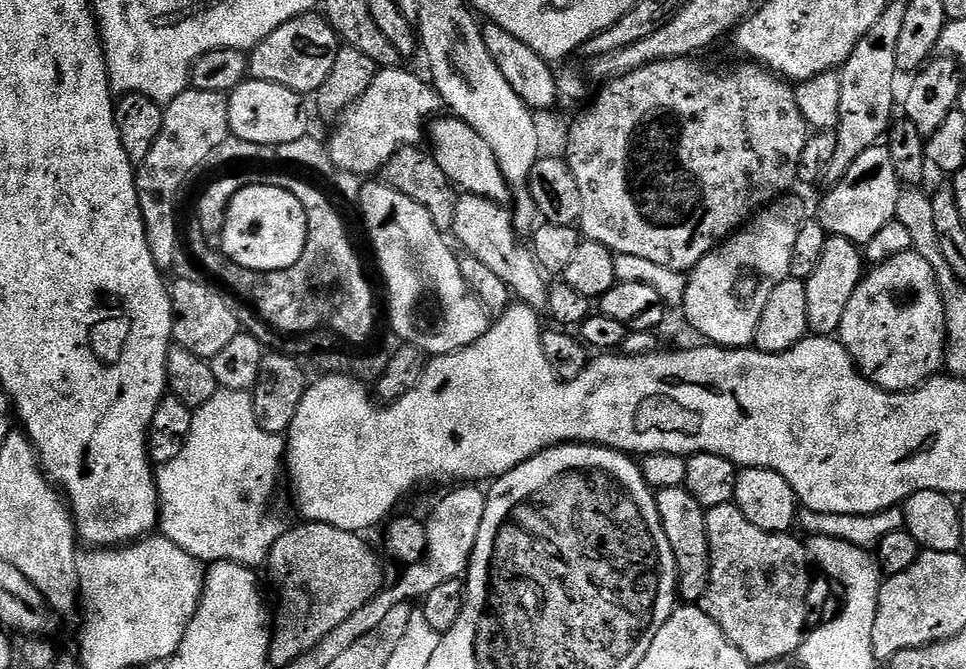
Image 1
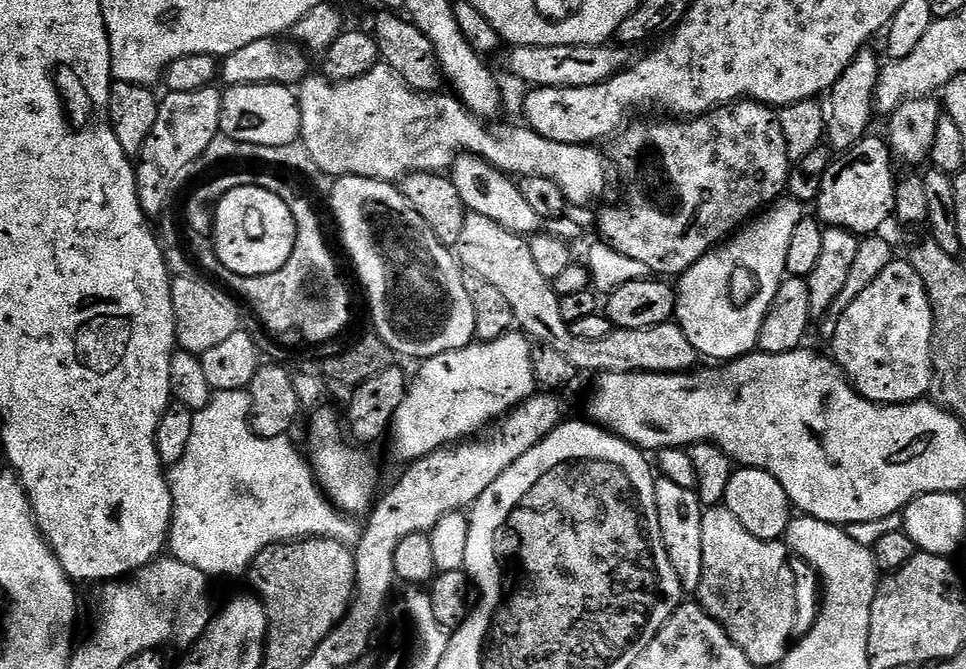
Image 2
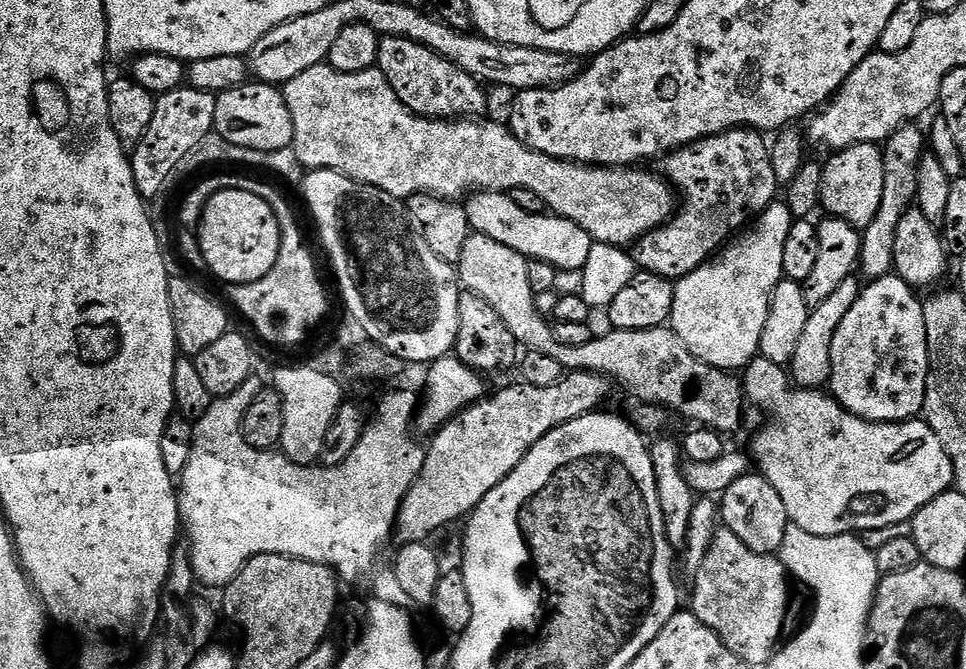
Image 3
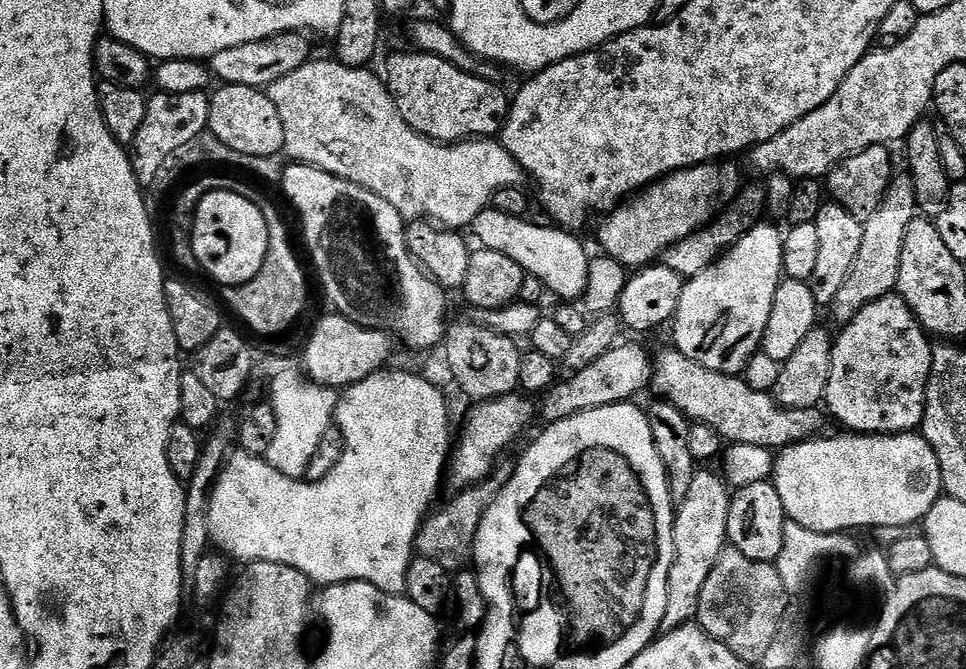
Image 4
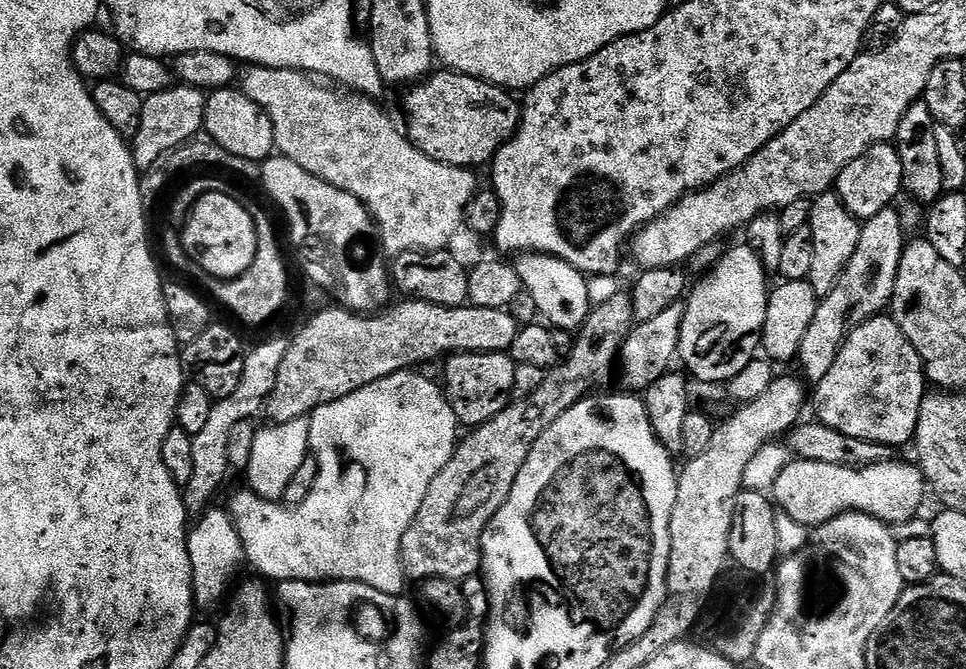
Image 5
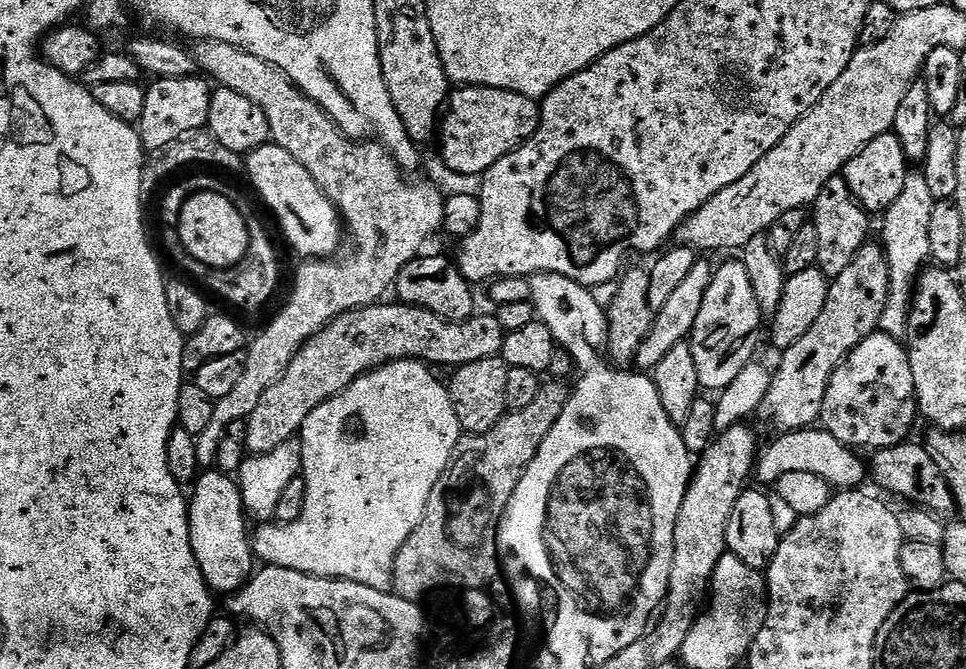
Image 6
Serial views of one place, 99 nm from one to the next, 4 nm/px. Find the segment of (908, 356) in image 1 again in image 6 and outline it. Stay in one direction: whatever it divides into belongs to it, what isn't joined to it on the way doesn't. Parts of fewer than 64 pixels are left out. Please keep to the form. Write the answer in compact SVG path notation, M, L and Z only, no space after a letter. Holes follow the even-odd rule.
M877 330L870 334L870 338L858 342L858 346L854 346L854 350L841 362L838 370L834 370L826 386L826 398L822 398L819 423L823 431L834 434L838 442L847 444L853 450L875 450L905 443L911 437L908 435L912 432L915 420L918 420L918 409L908 349L897 337Z

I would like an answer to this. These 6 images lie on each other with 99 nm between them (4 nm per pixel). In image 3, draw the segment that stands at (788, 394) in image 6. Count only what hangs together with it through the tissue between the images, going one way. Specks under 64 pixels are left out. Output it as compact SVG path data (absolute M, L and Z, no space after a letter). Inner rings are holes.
M915 123L904 125L890 138L883 141L882 151L882 203L878 206L878 214L874 214L874 222L863 229L860 242L859 271L868 275L869 281L881 280L894 268L894 237L898 231L898 222L902 222L902 214L914 207L918 194L918 166L926 155L926 132Z

